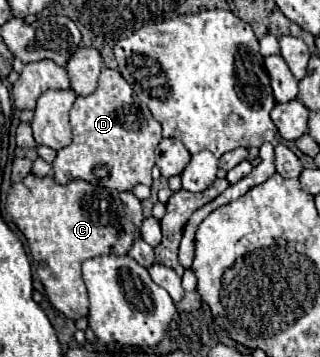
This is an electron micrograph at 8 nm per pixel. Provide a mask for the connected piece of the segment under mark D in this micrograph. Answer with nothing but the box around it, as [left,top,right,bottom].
[53,69,163,191]

